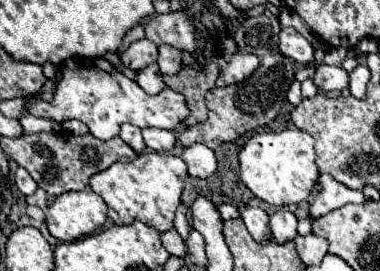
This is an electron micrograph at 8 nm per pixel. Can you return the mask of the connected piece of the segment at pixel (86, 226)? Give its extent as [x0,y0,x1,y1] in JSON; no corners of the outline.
[47,190,107,242]

